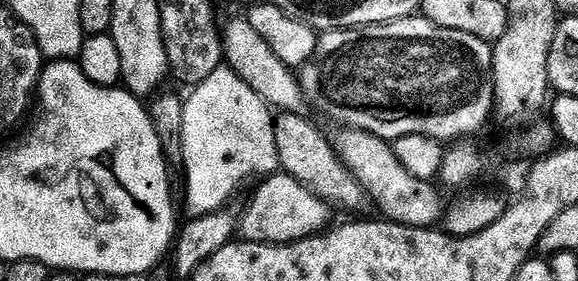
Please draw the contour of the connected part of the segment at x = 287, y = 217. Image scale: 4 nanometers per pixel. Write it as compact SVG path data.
M283 174L269 175L261 179L256 188L256 193L248 200L248 205L244 208L244 213L238 220L238 236L241 241L249 244L290 244L294 240L300 240L303 236L313 235L318 228L318 220L308 220L308 204L313 200L308 200L312 192L308 188L303 188L292 176Z

